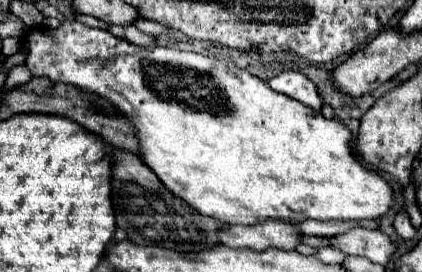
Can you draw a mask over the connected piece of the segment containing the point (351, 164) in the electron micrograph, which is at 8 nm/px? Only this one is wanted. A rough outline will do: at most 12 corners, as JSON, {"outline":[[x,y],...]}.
{"outline":[[65,21],[27,67],[109,99],[201,215],[379,219],[337,119],[229,61]]}

